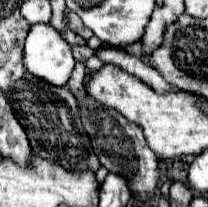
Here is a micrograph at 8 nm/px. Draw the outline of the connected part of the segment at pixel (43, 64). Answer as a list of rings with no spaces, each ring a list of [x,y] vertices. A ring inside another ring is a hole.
[[[37,23],[25,39],[23,65],[29,75],[49,85],[65,87],[73,73],[75,61],[71,55],[71,45],[61,39],[59,31],[51,25]]]

